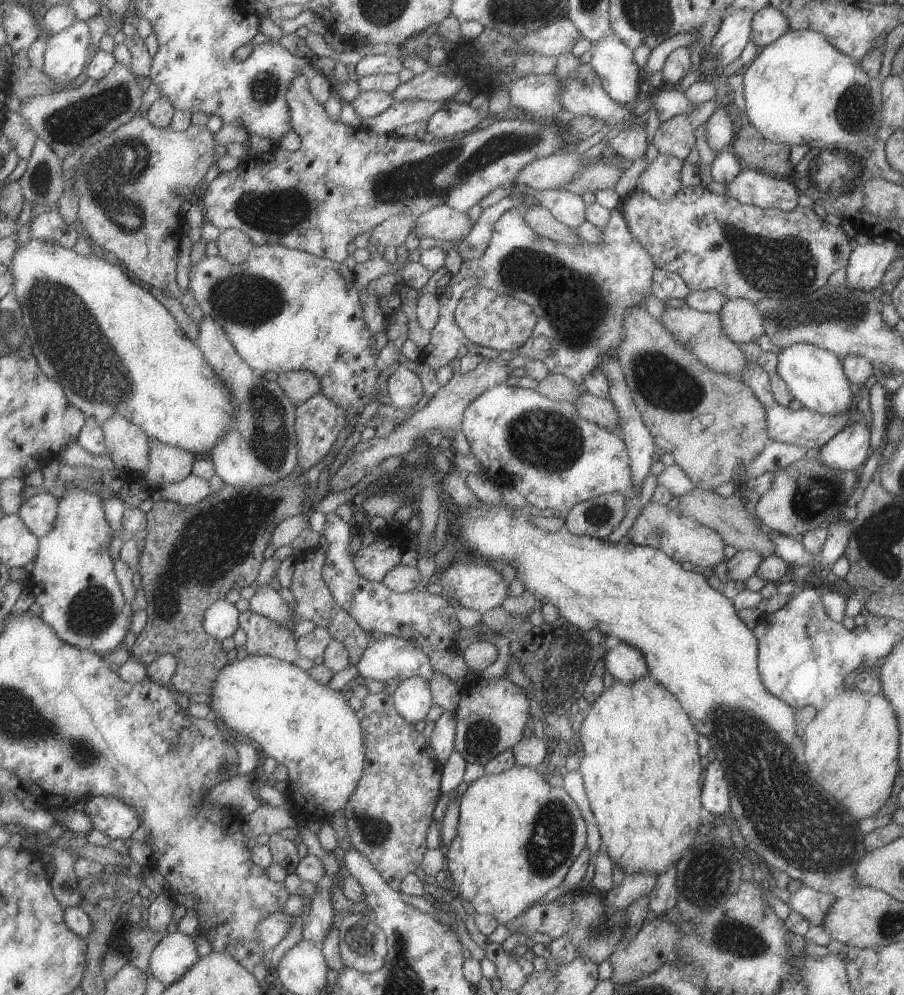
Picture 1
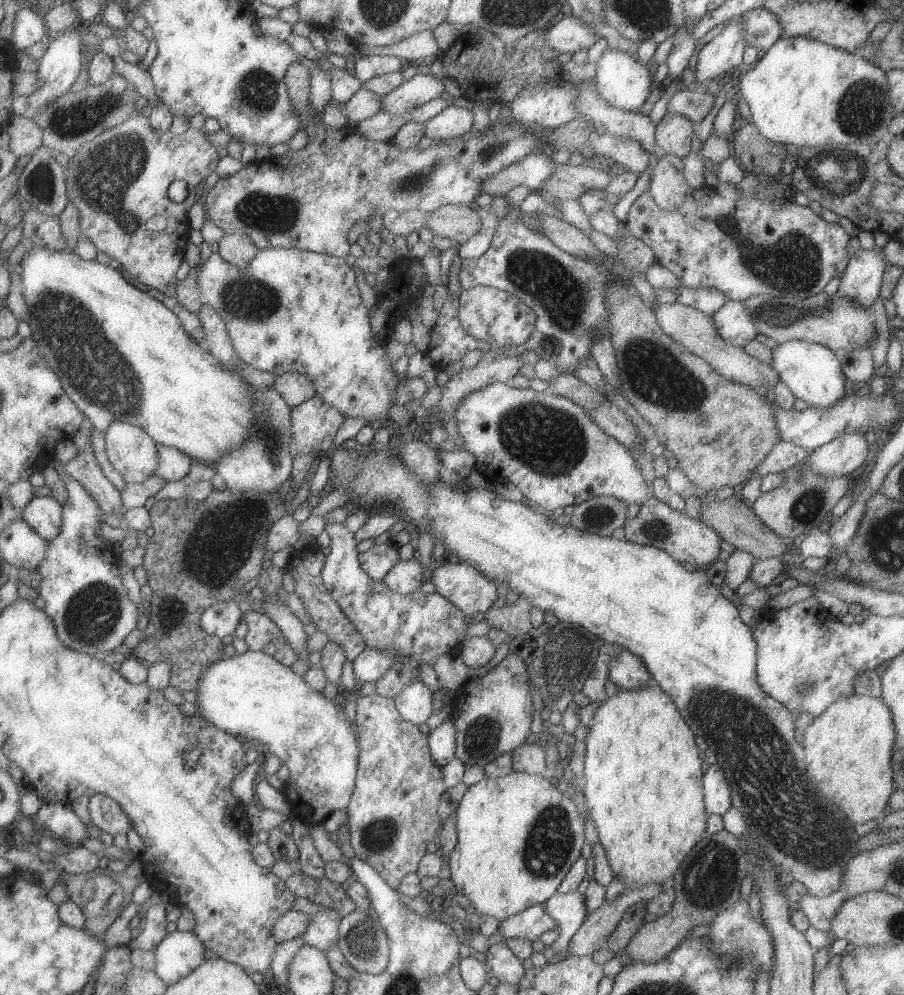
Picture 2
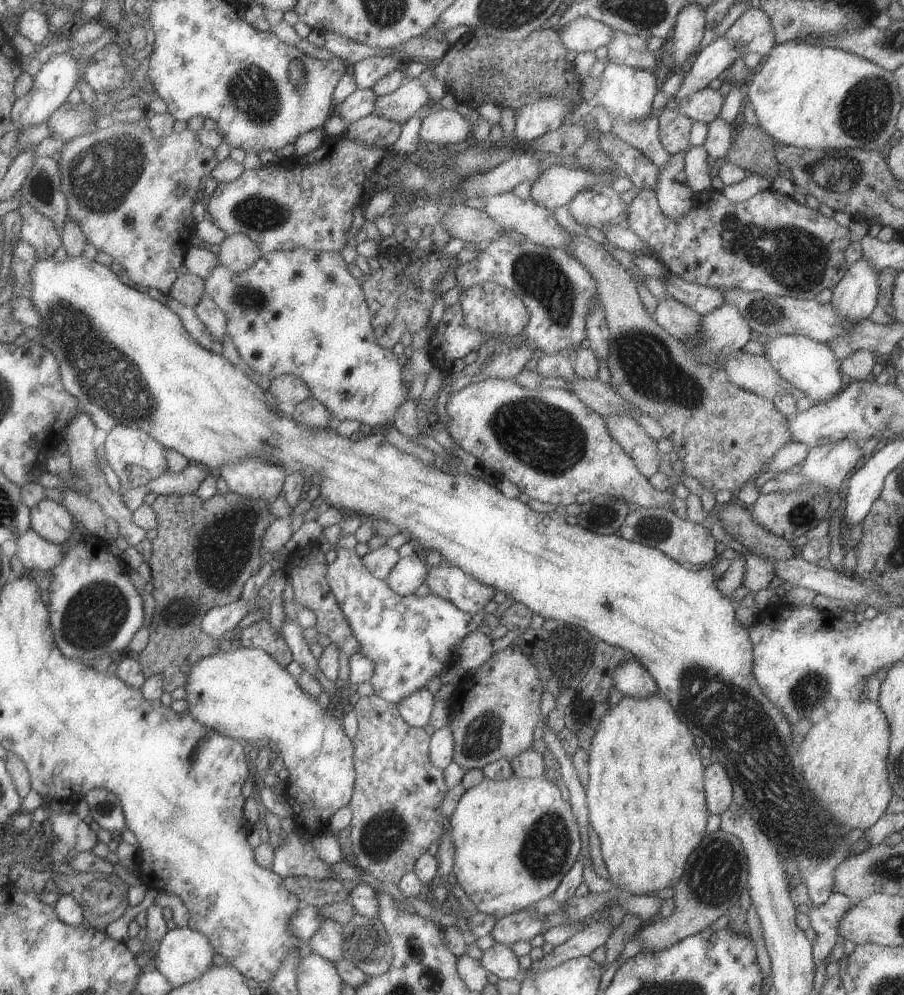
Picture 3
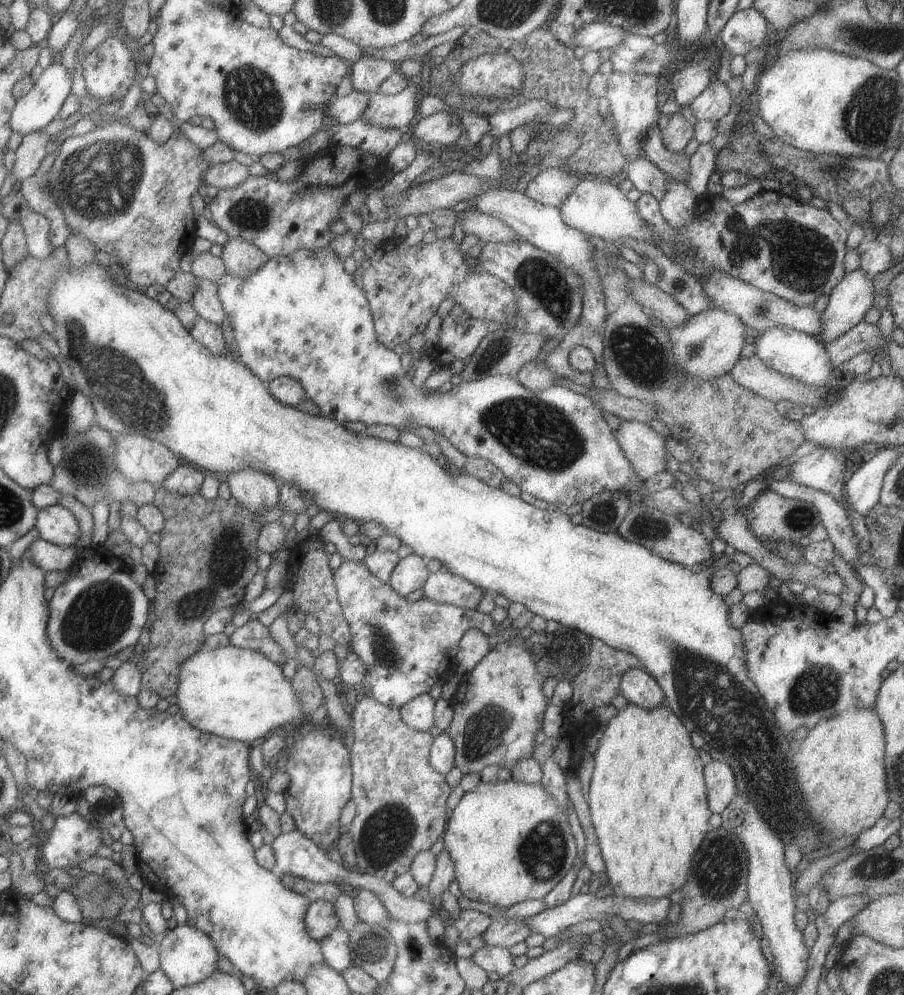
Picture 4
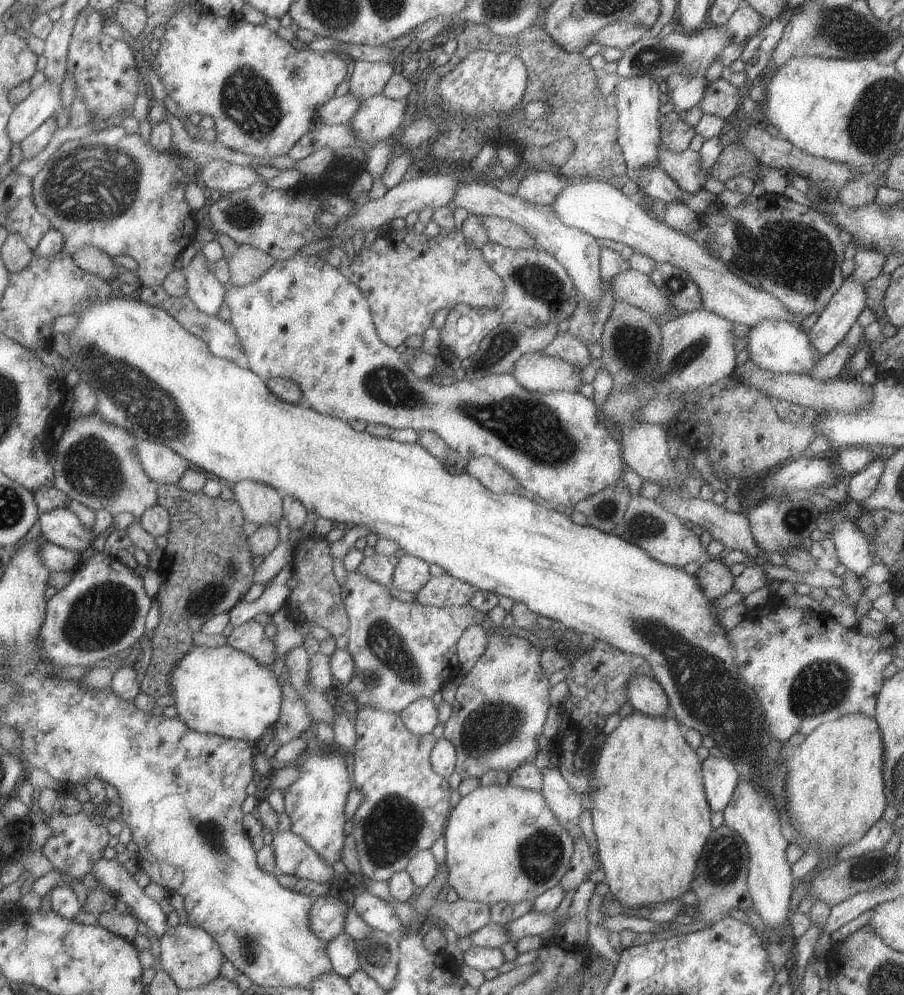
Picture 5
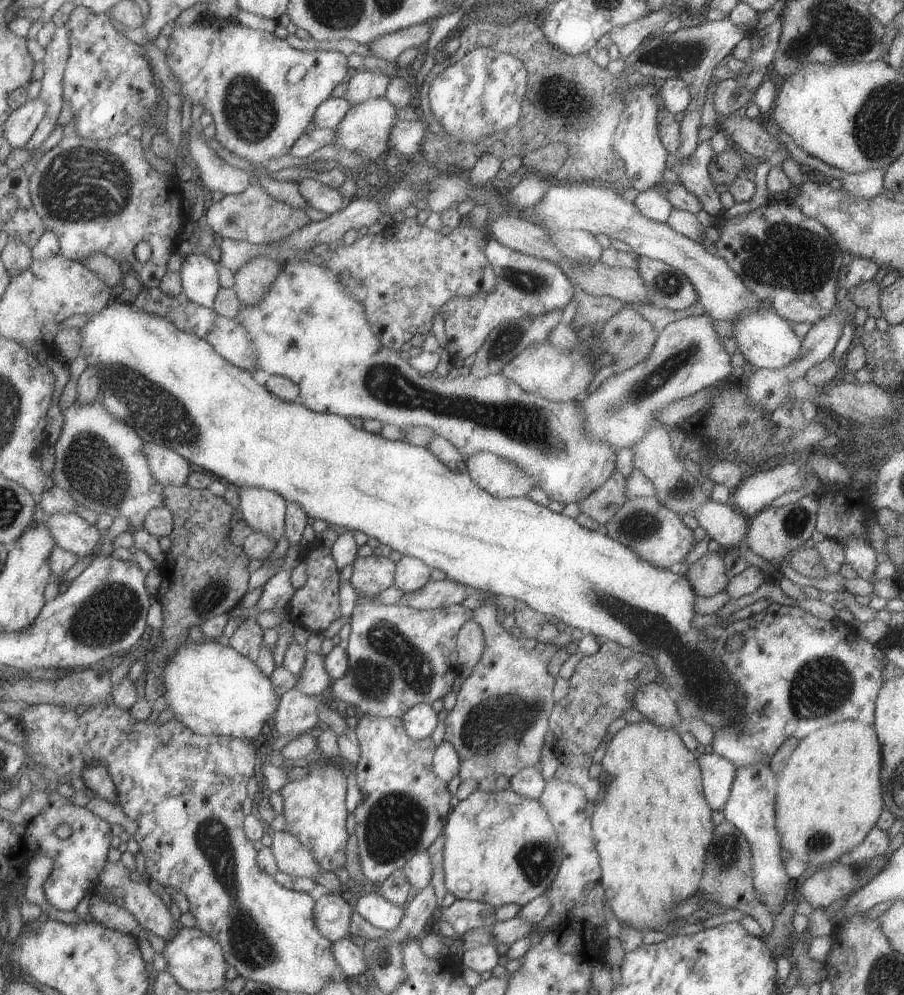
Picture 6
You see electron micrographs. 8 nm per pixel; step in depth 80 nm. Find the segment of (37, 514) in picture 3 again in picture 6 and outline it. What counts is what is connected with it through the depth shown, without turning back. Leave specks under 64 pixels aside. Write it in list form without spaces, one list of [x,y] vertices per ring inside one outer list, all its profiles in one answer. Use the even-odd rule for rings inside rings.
[[[79,513],[54,514],[45,518],[57,544],[78,557],[90,556],[99,546],[103,534]]]

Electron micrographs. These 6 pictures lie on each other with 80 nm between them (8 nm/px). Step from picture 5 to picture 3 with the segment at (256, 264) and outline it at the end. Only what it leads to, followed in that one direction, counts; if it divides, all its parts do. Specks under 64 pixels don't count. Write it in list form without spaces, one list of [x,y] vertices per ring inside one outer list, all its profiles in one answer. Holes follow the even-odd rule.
[[[245,234],[228,235],[220,246],[220,263],[233,268],[235,272],[244,272],[257,264],[263,256],[259,246]]]

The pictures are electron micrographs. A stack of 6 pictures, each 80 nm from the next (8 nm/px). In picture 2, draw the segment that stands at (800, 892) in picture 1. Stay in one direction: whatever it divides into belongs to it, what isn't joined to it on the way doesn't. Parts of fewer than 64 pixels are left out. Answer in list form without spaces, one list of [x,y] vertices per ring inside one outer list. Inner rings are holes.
[[[843,888],[829,893],[824,898],[816,898],[807,892],[796,903],[796,908],[805,914],[810,927],[821,930],[821,932],[824,932],[829,937],[829,945],[831,945],[836,940],[829,930],[831,927],[831,918],[835,916],[835,912],[841,906],[841,902],[847,898],[848,895]]]

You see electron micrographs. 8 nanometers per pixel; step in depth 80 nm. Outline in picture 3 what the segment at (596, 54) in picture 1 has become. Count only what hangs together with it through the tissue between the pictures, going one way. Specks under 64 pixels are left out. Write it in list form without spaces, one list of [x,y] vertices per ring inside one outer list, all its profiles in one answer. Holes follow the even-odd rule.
[[[606,59],[603,72],[599,74],[599,88],[595,96],[588,102],[591,106],[601,105],[610,116],[621,120],[643,120],[650,115],[656,115],[652,110],[653,97],[656,94],[657,80],[654,72],[632,68],[631,66],[613,64]]]

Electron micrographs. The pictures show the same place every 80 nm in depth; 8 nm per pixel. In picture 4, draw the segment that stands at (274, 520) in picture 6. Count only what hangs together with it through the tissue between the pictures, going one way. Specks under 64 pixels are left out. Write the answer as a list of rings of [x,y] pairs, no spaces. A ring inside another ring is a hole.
[[[246,468],[227,476],[232,496],[254,513],[264,513],[281,502],[281,482],[268,473]]]

